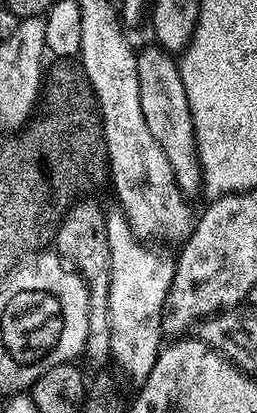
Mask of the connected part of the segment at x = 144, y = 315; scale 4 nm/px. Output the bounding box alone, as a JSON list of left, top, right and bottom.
[106,210,174,385]

